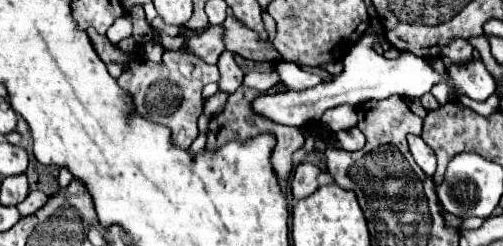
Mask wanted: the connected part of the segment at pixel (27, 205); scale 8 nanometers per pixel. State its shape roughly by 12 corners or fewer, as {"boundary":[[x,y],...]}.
{"boundary":[[31,191],[17,205],[23,217],[33,215],[47,203],[45,193]]}

